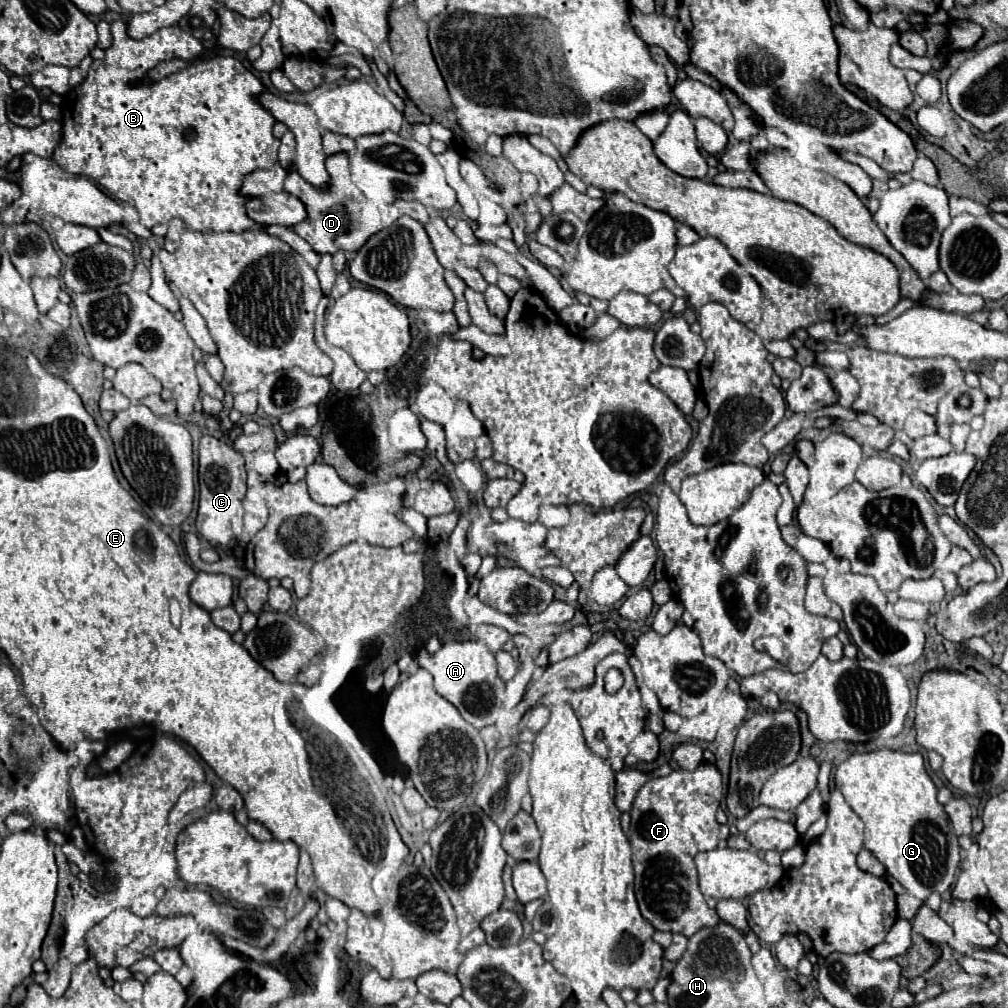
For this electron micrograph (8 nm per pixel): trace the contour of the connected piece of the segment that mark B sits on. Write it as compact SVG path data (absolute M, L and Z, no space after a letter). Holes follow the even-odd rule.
M114 21L110 25L110 31L112 31L112 45L106 49L106 57L102 61L94 61L90 65L90 71L84 79L84 83L76 85L74 89L70 89L64 97L62 97L62 103L60 103L60 113L62 113L62 141L58 143L56 151L54 151L54 161L70 171L70 173L76 173L76 175L86 175L90 179L94 179L96 183L100 183L102 187L106 187L116 199L124 201L124 203L130 203L132 207L136 207L138 215L140 215L140 223L148 229L152 229L154 225L158 223L168 223L172 217L178 217L186 223L186 227L194 229L194 231L246 231L246 229L256 229L260 227L258 223L254 223L250 217L246 217L246 197L240 195L240 187L242 187L242 179L254 171L254 169L270 169L276 161L278 161L278 145L280 141L272 135L272 125L274 125L274 117L270 115L268 109L264 109L258 101L258 93L262 90L266 90L265 86L260 83L258 77L254 77L236 57L224 57L224 55L216 55L208 61L202 61L200 55L204 51L202 47L202 41L192 37L190 33L182 31L178 25L170 25L170 27L164 27L164 29L158 29L156 33L148 35L148 37L142 37L142 39L132 39L126 35L126 23L124 21ZM172 57L178 57L178 59L186 59L190 65L174 75L168 75L166 79L158 81L158 83L152 83L152 85L146 85L146 87L134 87L134 81L138 81L148 69L152 69L158 61L164 61L164 59L172 59Z

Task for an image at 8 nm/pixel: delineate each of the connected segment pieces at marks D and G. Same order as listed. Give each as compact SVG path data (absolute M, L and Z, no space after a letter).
M330 155L326 159L326 169L330 175L330 191L314 191L310 183L306 183L296 171L290 171L290 175L284 181L284 191L288 195L298 197L306 205L308 217L294 225L294 231L298 231L300 237L304 237L314 251L322 253L336 253L336 251L358 251L368 237L374 233L390 227L398 217L408 215L416 219L416 203L414 201L404 201L398 199L398 203L388 203L388 205L372 205L362 191L350 183L350 169L348 169L348 155Z
M878 749L874 753L854 753L844 759L834 771L836 789L842 791L846 803L864 821L864 847L872 851L886 867L884 877L894 877L910 895L924 901L930 893L944 893L956 881L960 863L958 835L950 827L944 807L936 801L936 785L924 769L920 753L904 753L894 749Z

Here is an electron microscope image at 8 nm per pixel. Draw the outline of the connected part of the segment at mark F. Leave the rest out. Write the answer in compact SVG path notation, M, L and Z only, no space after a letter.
M700 763L694 771L672 771L666 777L654 777L646 783L634 801L632 809L632 829L630 829L630 845L634 853L634 869L636 869L636 899L642 917L658 931L684 933L684 937L692 937L702 927L714 927L720 923L716 909L706 905L704 895L698 889L698 873L694 867L694 855L704 849L714 849L718 845L718 821L716 811L720 807L720 799L724 797L724 785L721 774L712 763Z

